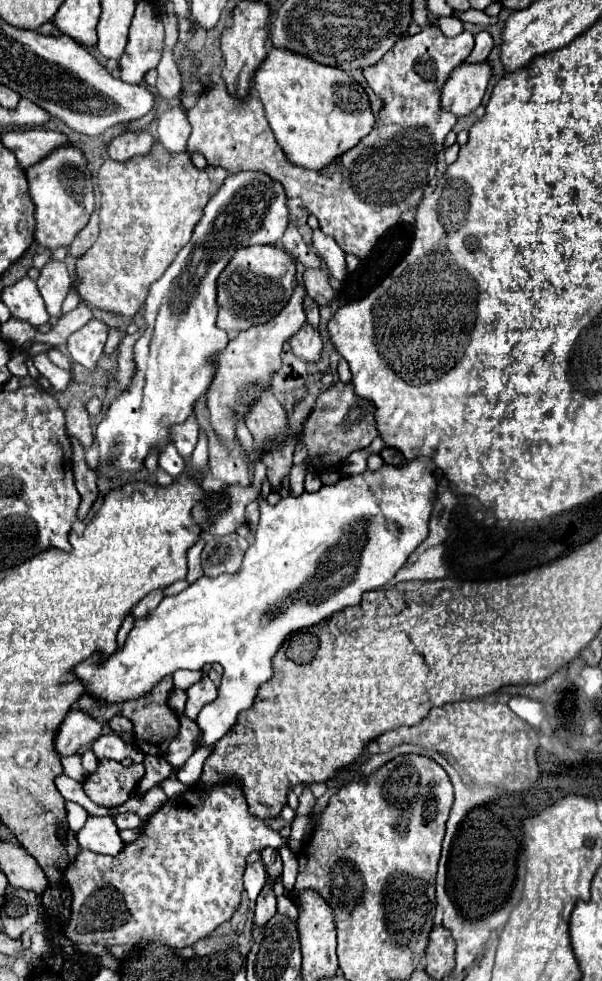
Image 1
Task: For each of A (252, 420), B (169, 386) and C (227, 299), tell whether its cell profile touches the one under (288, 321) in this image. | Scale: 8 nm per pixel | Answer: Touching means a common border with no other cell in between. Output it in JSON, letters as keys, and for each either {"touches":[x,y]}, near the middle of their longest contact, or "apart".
{"A":{"touches":[255,399]},"B":{"touches":[215,365]},"C":{"touches":[275,315]}}

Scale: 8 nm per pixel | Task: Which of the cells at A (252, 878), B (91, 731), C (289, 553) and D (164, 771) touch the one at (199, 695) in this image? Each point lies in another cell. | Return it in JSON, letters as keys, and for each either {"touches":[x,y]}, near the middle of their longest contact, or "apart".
{"A":"apart","B":"apart","C":{"touches":[208,703]},"D":"apart"}

